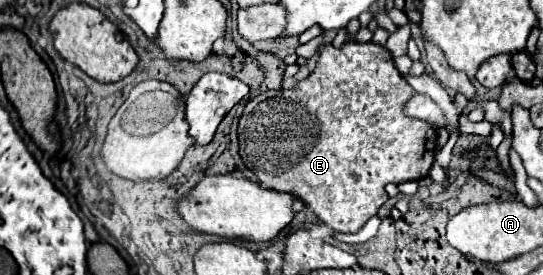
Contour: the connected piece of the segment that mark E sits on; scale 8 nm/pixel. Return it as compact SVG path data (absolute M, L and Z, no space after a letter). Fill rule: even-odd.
M345 43L341 49L335 49L333 45L323 45L321 47L321 55L317 61L315 71L295 83L291 89L279 89L279 91L265 91L261 95L257 95L255 99L251 99L243 111L243 117L239 119L239 155L243 157L243 161L247 163L249 169L255 171L255 175L259 177L261 187L267 189L277 189L277 191L287 191L287 193L297 193L299 199L303 199L307 203L309 209L315 211L315 215L329 225L331 229L339 231L339 233L357 233L373 215L377 215L379 207L389 199L385 185L387 183L405 183L405 181L413 181L413 179L423 179L429 175L431 165L435 163L435 147L437 147L437 127L421 121L421 119L413 119L407 117L403 113L403 103L413 95L411 85L401 77L401 73L397 71L391 53L375 43Z

